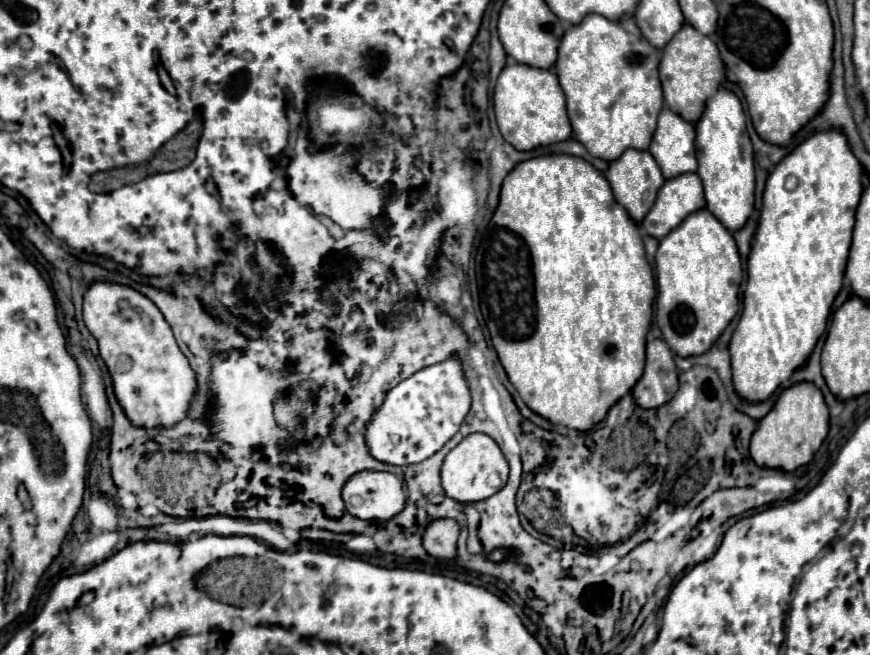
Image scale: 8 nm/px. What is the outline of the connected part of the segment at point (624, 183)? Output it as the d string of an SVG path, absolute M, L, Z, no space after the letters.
M627 149L617 161L613 161L609 165L609 171L605 173L605 177L613 189L615 201L629 213L629 217L637 225L641 225L643 217L651 211L651 205L655 203L657 191L663 187L663 181L665 181L653 155L649 151L637 151L637 149Z

